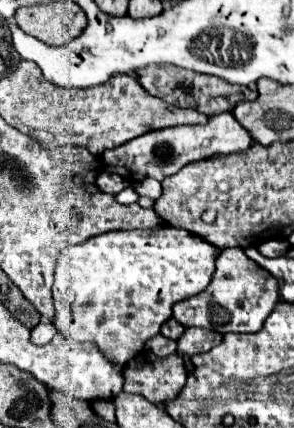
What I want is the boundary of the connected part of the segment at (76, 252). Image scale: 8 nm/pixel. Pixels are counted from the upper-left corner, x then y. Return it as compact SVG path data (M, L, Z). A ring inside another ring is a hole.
M169 224L147 230L115 230L89 238L87 242L69 246L61 252L53 282L53 324L63 336L81 342L93 342L115 364L125 366L133 354L139 354L145 342L159 334L163 322L171 318L175 302L203 292L215 272L215 260L221 254L213 244L193 236L189 230Z

